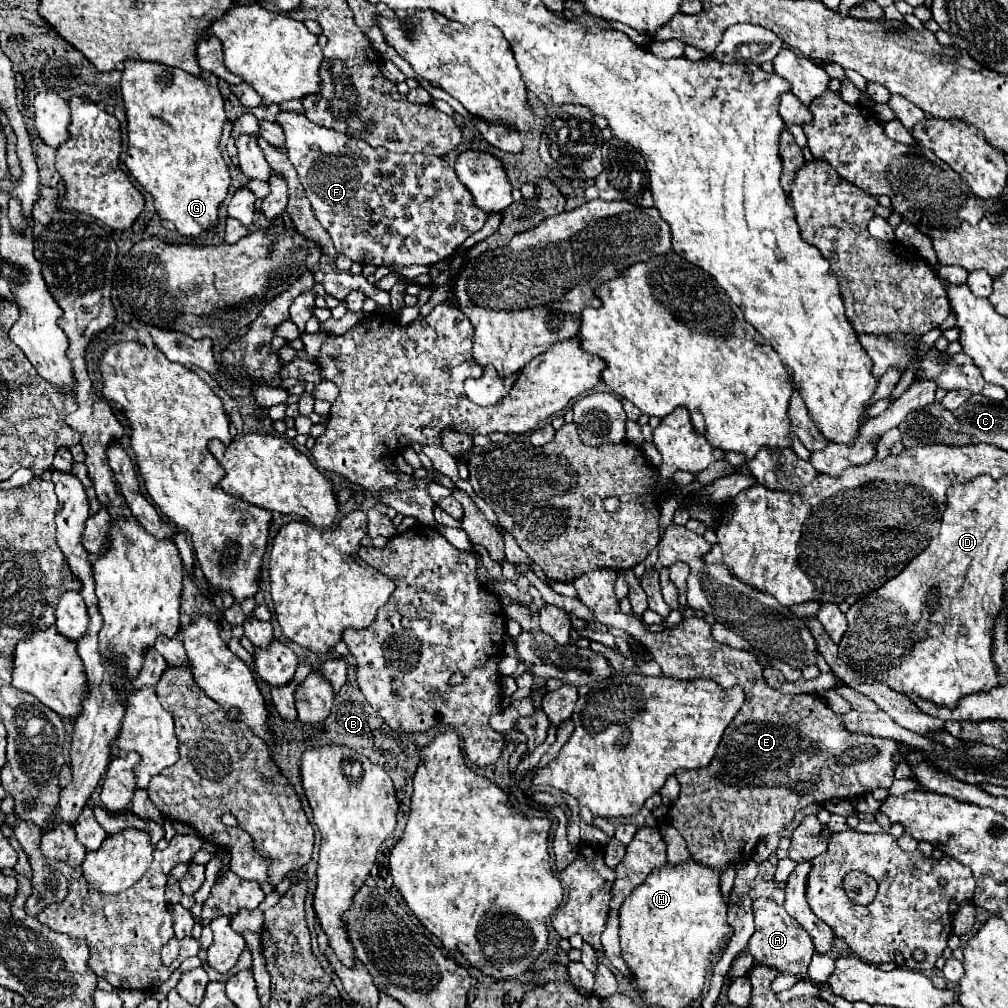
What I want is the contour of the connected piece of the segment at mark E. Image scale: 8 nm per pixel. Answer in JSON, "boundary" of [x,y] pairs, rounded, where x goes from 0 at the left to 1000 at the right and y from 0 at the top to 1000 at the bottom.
{"boundary":[[[592,564],[576,570],[568,576],[574,594],[588,604],[590,616],[618,624],[630,636],[634,636],[646,652],[656,660],[660,672],[668,674],[705,674],[715,682],[733,680],[739,686],[739,697],[731,711],[719,723],[715,737],[707,755],[701,761],[680,765],[674,763],[670,771],[674,773],[676,787],[674,793],[664,803],[664,816],[676,826],[682,836],[688,852],[711,866],[717,866],[723,860],[735,858],[747,850],[751,836],[761,828],[775,828],[787,814],[787,811],[801,801],[803,797],[818,797],[820,793],[834,791],[844,793],[854,787],[864,787],[870,781],[884,781],[886,777],[886,759],[898,751],[898,741],[890,739],[886,733],[870,733],[856,727],[844,727],[834,717],[834,711],[824,705],[824,701],[816,695],[814,689],[809,688],[793,688],[783,689],[773,684],[761,680],[757,672],[757,660],[747,656],[747,650],[741,646],[727,644],[719,638],[713,638],[705,630],[705,620],[697,612],[678,614],[676,620],[656,626],[644,628],[638,624],[638,618],[630,612],[618,610],[612,602],[610,580],[612,568],[606,564]]]}

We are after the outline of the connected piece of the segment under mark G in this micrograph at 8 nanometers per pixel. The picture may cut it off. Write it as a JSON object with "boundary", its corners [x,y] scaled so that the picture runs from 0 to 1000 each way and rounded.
{"boundary":[[[124,61],[120,92],[128,120],[124,164],[138,184],[152,193],[156,213],[170,219],[178,233],[197,235],[215,225],[215,209],[229,182],[217,146],[223,122],[215,76],[193,76],[160,63]]]}

